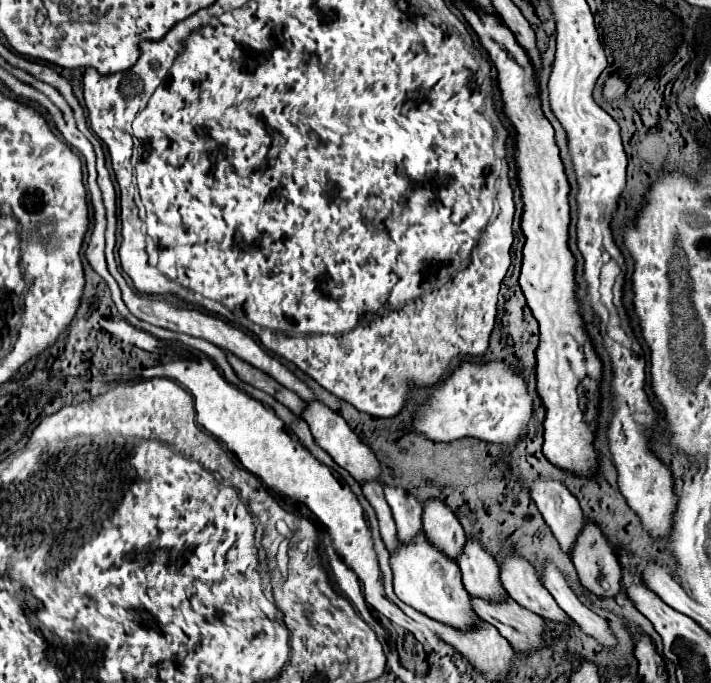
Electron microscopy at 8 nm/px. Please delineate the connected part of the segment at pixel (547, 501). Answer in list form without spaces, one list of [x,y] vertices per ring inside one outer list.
[[[538,479],[528,485],[534,503],[538,505],[546,525],[552,529],[554,537],[560,541],[560,547],[570,553],[584,525],[584,515],[576,497],[568,491],[566,485],[552,479]]]

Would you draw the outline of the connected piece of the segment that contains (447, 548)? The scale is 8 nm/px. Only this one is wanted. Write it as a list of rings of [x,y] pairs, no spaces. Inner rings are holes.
[[[430,497],[430,501],[422,501],[422,525],[428,539],[438,549],[442,549],[448,557],[458,557],[466,543],[466,535],[458,517],[448,509],[448,505],[434,497]]]

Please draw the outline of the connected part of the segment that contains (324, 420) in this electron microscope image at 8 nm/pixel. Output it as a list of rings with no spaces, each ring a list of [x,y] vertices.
[[[304,401],[302,417],[304,417],[304,421],[308,421],[316,443],[318,443],[324,451],[328,451],[330,457],[332,457],[340,467],[344,467],[358,483],[378,479],[378,475],[380,475],[380,465],[378,465],[374,453],[356,437],[356,433],[354,433],[354,431],[350,429],[350,425],[342,419],[342,415],[338,415],[336,411],[332,411],[330,407],[326,407],[326,405],[320,403],[320,401]]]

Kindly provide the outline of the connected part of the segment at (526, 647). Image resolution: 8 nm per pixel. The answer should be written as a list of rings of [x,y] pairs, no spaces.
[[[470,597],[474,613],[494,625],[502,637],[508,639],[508,643],[514,647],[514,651],[530,651],[538,649],[542,645],[542,631],[544,621],[524,609],[522,605],[516,605],[512,597],[504,597],[504,601],[490,601],[480,597]]]

